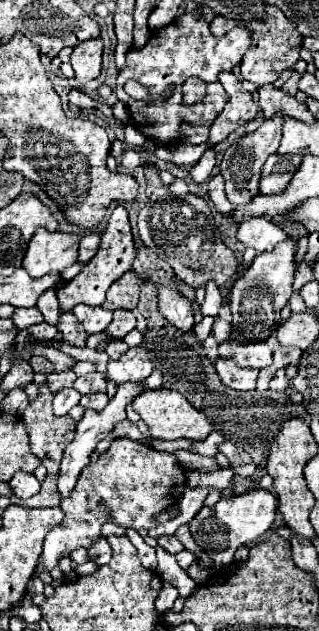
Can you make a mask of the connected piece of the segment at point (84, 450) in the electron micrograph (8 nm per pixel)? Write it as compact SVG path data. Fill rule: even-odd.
M124 382L122 386L116 388L116 394L108 400L108 404L106 404L104 410L100 410L100 412L96 412L96 410L84 410L84 416L82 416L82 420L80 420L78 426L76 426L76 436L74 436L74 440L66 446L64 458L62 458L62 464L60 464L58 492L62 494L62 498L66 498L66 496L72 492L72 488L74 488L74 484L76 484L76 480L78 480L78 474L82 472L84 466L88 466L88 458L90 458L90 454L94 452L96 442L102 440L102 438L106 438L108 432L110 432L116 424L120 424L122 420L126 420L126 406L128 406L140 392L144 392L144 390L146 390L144 382L134 382L134 384L132 384L132 382Z

